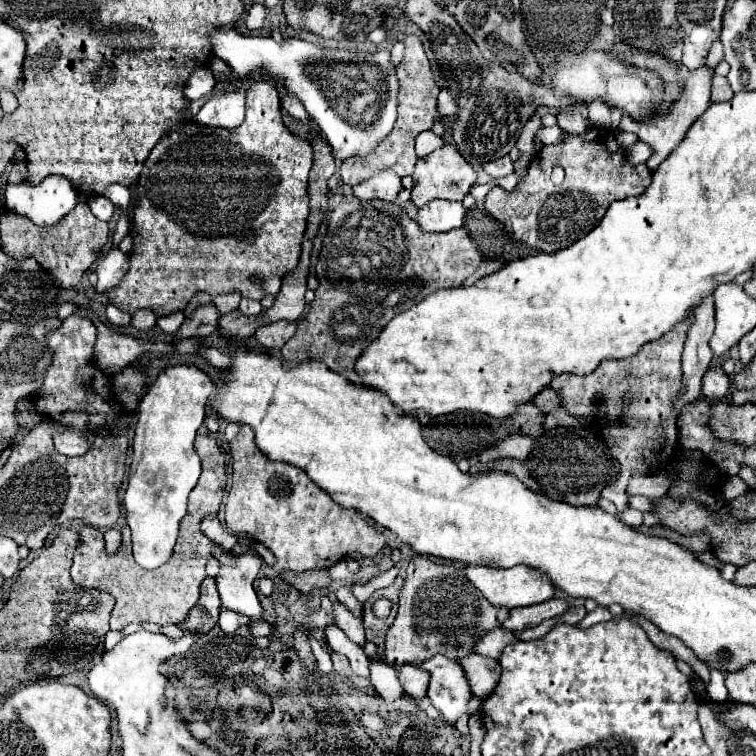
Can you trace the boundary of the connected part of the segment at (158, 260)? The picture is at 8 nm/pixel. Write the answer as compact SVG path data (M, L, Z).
M257 81L247 91L247 107L245 107L245 121L235 129L221 129L221 127L201 127L193 121L185 123L181 131L173 131L167 137L163 137L153 151L149 153L139 183L137 183L137 205L133 209L133 229L137 229L137 235L133 237L133 251L129 255L129 271L121 279L119 287L107 291L107 297L115 307L119 307L125 313L135 313L137 309L151 309L155 317L171 315L173 311L183 311L185 305L191 301L191 297L199 291L205 291L209 295L221 295L221 293L241 293L241 297L247 299L263 299L265 295L277 295L281 289L283 275L291 273L291 269L297 267L299 255L301 255L301 243L307 227L307 215L309 215L309 195L307 195L307 177L311 171L313 151L309 141L293 135L283 119L281 119L281 103L279 93L275 85L269 85L265 81Z

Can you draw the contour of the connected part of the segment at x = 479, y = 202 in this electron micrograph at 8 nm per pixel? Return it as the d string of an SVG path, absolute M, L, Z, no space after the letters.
M493 179L488 184L476 185L472 187L472 189L470 190L470 193L475 197L476 205L478 207L481 207L481 208L483 207L486 195L494 186L496 186L496 184L497 184L496 179Z

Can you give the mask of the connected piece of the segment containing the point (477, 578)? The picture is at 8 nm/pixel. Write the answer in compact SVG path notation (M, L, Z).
M467 565L465 567L469 581L483 593L483 597L493 605L503 605L507 609L527 607L535 603L543 603L555 595L555 585L543 577L537 569L527 569L525 565L517 565L511 569L487 569L483 565Z

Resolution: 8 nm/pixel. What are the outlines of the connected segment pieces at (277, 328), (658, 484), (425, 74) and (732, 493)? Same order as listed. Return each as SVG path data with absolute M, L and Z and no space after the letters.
M277 321L265 327L259 327L255 331L255 341L257 345L265 347L265 349L281 349L285 345L285 341L295 333L297 325L295 323L287 323L287 321Z
M635 473L635 477L631 477L629 481L627 495L647 495L647 497L659 499L667 493L669 485L671 485L671 479L655 479L655 477Z
M407 35L403 39L403 43L405 43L405 57L397 65L397 77L399 77L399 83L401 83L397 123L395 123L393 131L379 143L379 147L377 147L377 151L373 155L365 157L365 159L351 159L349 163L345 161L339 167L339 175L341 175L341 181L345 185L363 183L363 181L367 181L367 177L375 175L381 169L391 169L399 177L413 175L413 167L415 167L415 161L417 161L417 155L415 155L415 137L421 131L431 129L433 123L441 121L441 115L437 111L437 95L439 95L441 87L437 85L437 81L433 77L431 63L429 63L429 59L425 55L425 49L423 49L423 45L421 45L421 41L419 41L417 35Z
M727 477L725 485L723 485L723 495L727 501L739 497L739 495L745 495L747 493L747 483L741 479L741 477Z

